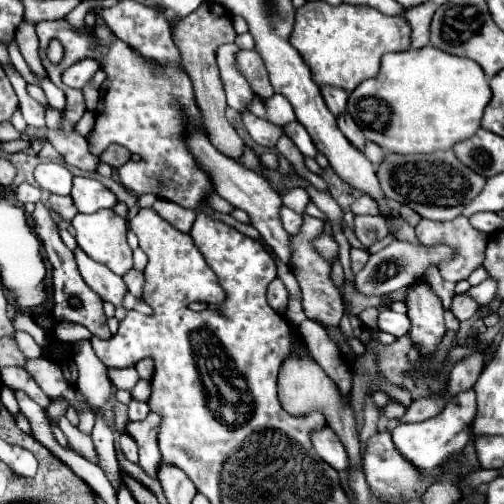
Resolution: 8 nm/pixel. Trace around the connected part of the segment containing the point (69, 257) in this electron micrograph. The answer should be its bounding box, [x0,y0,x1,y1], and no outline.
[32,202,110,338]

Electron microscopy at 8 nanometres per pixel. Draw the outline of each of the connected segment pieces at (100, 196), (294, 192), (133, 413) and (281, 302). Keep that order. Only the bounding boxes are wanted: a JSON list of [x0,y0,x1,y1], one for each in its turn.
[[70,176,116,214],[282,188,310,214],[128,400,148,422],[267,277,289,313]]

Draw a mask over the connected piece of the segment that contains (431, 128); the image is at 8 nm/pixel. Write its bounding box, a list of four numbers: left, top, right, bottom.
[346,44,490,154]

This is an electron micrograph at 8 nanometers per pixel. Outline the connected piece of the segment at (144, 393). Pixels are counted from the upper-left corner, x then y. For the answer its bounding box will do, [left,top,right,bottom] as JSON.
[131,380,151,401]

